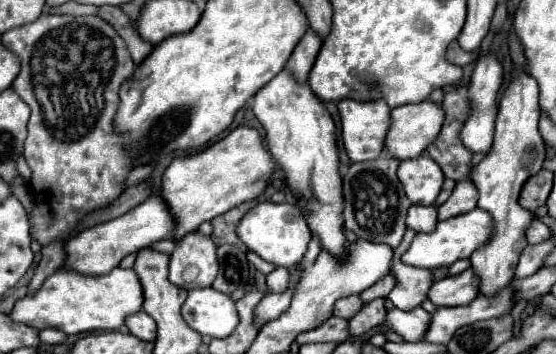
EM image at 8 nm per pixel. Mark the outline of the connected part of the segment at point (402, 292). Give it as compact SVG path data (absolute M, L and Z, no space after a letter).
M408 229L406 235L404 235L404 239L402 239L402 243L400 243L400 247L394 249L392 277L394 277L396 285L390 291L388 299L394 303L394 307L398 307L402 311L408 311L408 309L418 307L426 299L426 293L428 293L430 285L434 283L432 271L418 269L418 267L410 267L410 265L404 265L400 261L400 257L404 255L404 249L410 247L414 235L416 233L412 229Z

